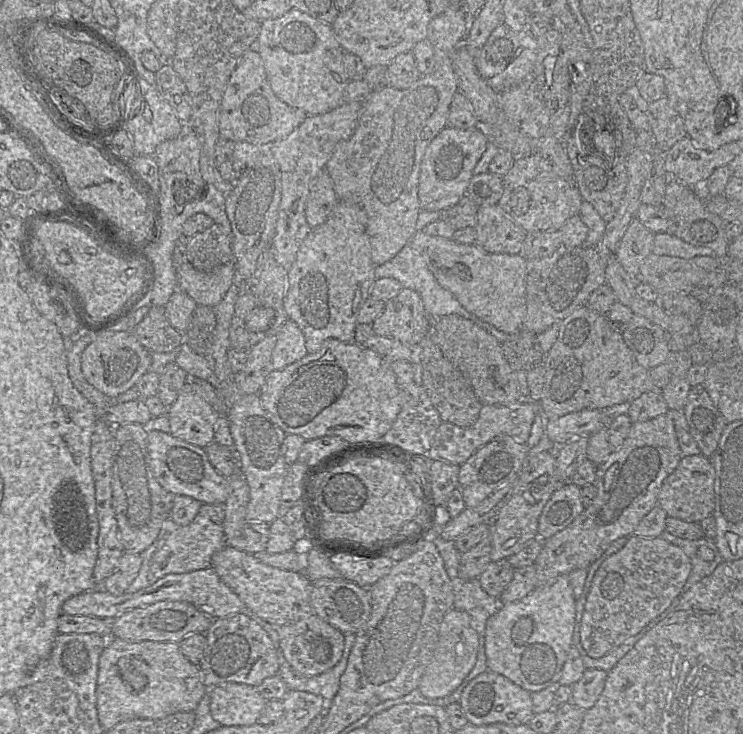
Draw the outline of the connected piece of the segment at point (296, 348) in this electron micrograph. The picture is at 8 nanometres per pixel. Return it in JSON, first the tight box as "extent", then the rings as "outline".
{"extent":[271,318,306,370],"outline":[[[288,318],[277,333],[277,342],[271,359],[273,370],[280,370],[306,354],[305,336],[299,325]]]}

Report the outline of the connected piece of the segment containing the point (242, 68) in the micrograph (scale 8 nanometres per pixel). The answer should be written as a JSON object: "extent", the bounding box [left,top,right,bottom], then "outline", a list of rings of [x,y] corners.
{"extent":[220,50,307,147],"outline":[[[246,50],[231,73],[220,101],[220,136],[233,142],[247,141],[259,147],[267,147],[269,143],[287,137],[307,116],[305,111],[289,106],[274,94],[259,52]]]}

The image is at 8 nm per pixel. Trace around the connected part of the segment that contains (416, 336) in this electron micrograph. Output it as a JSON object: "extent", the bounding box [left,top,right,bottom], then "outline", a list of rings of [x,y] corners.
{"extent":[372,287,431,346],"outline":[[[403,287],[395,297],[385,302],[385,308],[372,323],[372,328],[376,335],[415,346],[428,334],[431,323],[420,295]]]}

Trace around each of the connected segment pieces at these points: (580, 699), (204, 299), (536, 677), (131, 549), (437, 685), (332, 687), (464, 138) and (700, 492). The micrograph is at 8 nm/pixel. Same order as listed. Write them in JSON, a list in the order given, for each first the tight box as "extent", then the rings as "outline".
[{"extent":[571,669,607,711],"outline":[[[585,669],[578,682],[571,686],[571,703],[582,711],[591,709],[598,701],[607,678],[601,669]]]},{"extent":[175,253,234,307],"outline":[[[183,253],[183,262],[175,269],[178,288],[198,305],[214,307],[234,282],[234,265],[225,263],[209,273],[196,270]]]},{"extent":[486,574,576,693],"outline":[[[568,574],[538,586],[520,601],[500,605],[486,623],[487,671],[508,678],[531,693],[557,683],[573,645],[575,614],[576,600]]]},{"extent":[112,423,175,554],"outline":[[[137,423],[115,427],[112,508],[124,552],[135,554],[142,554],[157,538],[163,521],[170,516],[175,497],[158,483],[149,467],[147,436],[143,425]]]},{"extent":[418,610,479,699],"outline":[[[449,610],[440,625],[437,646],[427,666],[418,690],[429,699],[438,699],[452,694],[474,668],[479,648],[479,637],[473,620],[463,611]]]},{"extent":[279,634,356,703],"outline":[[[345,634],[343,655],[337,665],[330,670],[311,677],[296,675],[290,664],[279,649],[279,675],[289,690],[303,691],[321,696],[327,703],[331,702],[338,693],[341,676],[348,665],[348,658],[356,640],[356,634]]]},{"extent":[418,126,488,212],"outline":[[[446,126],[427,146],[420,164],[418,198],[421,209],[440,212],[453,207],[466,194],[473,169],[484,153],[488,135],[483,127],[459,129]]]},{"extent":[657,455,715,523],"outline":[[[699,455],[682,457],[675,470],[663,481],[657,499],[657,506],[667,513],[668,517],[677,518],[687,522],[699,523],[712,516],[715,510],[715,468],[710,458]]]}]

